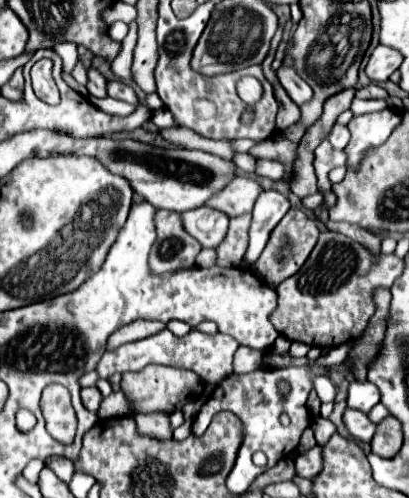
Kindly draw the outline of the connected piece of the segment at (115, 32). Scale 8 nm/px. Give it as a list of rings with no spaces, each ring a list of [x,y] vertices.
[[[118,21],[118,23],[114,23],[114,25],[108,27],[108,35],[114,41],[122,41],[126,37],[126,33],[128,33],[128,25],[122,23],[122,21]]]

